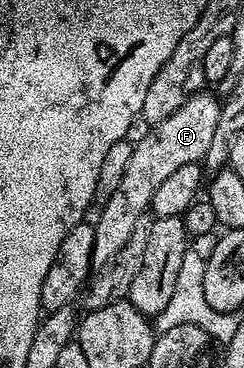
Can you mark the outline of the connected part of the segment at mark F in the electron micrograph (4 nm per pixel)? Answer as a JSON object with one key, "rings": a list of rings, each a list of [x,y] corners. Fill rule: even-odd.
{"rings":[[[200,92],[185,100],[185,104],[181,104],[181,108],[173,112],[173,116],[148,129],[138,139],[140,142],[134,143],[133,156],[129,156],[129,164],[125,168],[125,176],[121,176],[121,184],[117,184],[117,192],[113,192],[113,196],[102,203],[101,220],[95,226],[93,236],[92,267],[107,266],[115,259],[117,252],[121,252],[133,228],[144,221],[143,213],[146,215],[150,211],[153,192],[157,192],[157,187],[171,173],[177,172],[177,168],[184,164],[204,161],[222,110],[220,99],[214,93],[207,93]]]}

